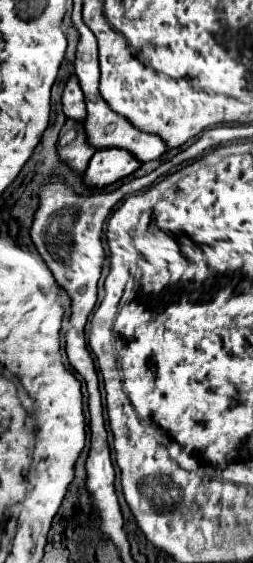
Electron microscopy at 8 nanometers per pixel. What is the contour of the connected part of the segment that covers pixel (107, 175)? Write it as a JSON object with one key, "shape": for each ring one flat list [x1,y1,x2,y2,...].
{"shape":[[117,148,107,152,95,152,83,174,83,184,91,188,105,188,133,174,139,166,139,160,135,160,129,152]]}

